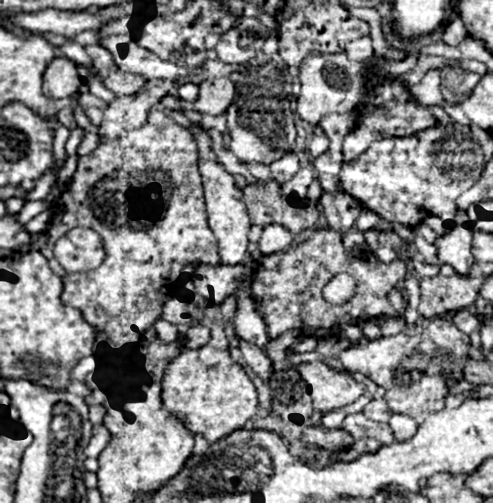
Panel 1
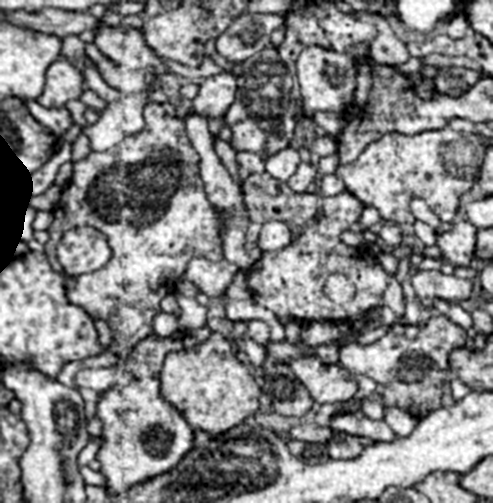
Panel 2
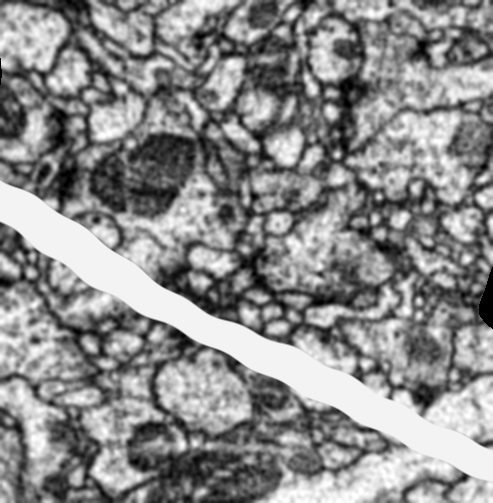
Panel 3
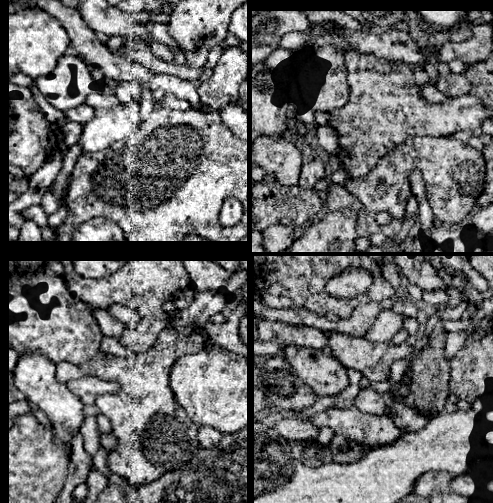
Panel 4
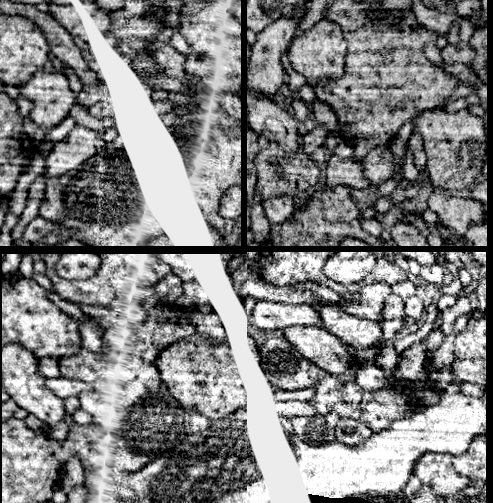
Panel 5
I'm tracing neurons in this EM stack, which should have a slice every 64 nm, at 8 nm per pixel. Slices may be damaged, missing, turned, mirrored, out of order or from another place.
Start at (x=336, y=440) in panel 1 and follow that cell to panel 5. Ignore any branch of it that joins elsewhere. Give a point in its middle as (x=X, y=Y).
(x=295, y=408)

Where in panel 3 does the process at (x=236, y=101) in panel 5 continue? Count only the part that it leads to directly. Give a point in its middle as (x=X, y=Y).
(x=239, y=135)

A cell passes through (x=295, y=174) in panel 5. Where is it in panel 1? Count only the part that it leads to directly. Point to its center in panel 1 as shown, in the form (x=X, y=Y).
(x=265, y=200)

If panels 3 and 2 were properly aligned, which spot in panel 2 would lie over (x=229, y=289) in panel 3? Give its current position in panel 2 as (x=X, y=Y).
(x=222, y=302)

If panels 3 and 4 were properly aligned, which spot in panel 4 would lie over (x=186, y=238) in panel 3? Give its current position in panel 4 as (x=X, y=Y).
(x=190, y=235)

